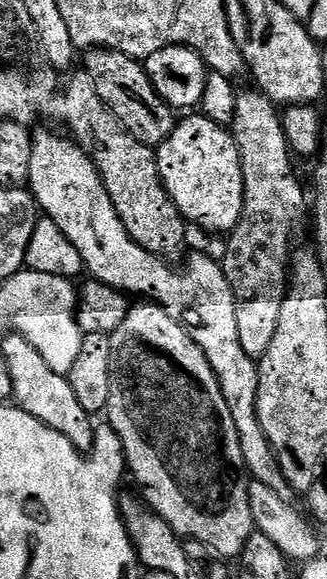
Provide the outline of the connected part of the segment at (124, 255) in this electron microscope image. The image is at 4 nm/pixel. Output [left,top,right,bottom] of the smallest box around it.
[28,132,292,497]

